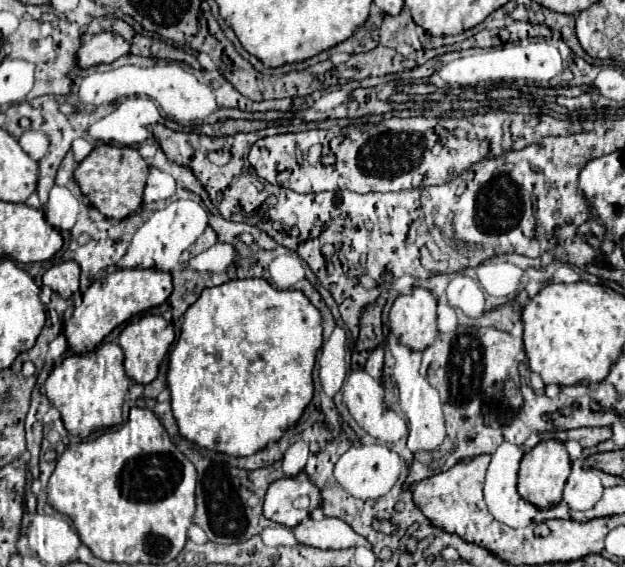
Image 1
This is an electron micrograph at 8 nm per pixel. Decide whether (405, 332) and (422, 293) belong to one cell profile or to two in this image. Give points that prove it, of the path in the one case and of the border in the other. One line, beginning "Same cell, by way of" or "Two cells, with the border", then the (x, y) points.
Same cell, by way of (413, 313)

